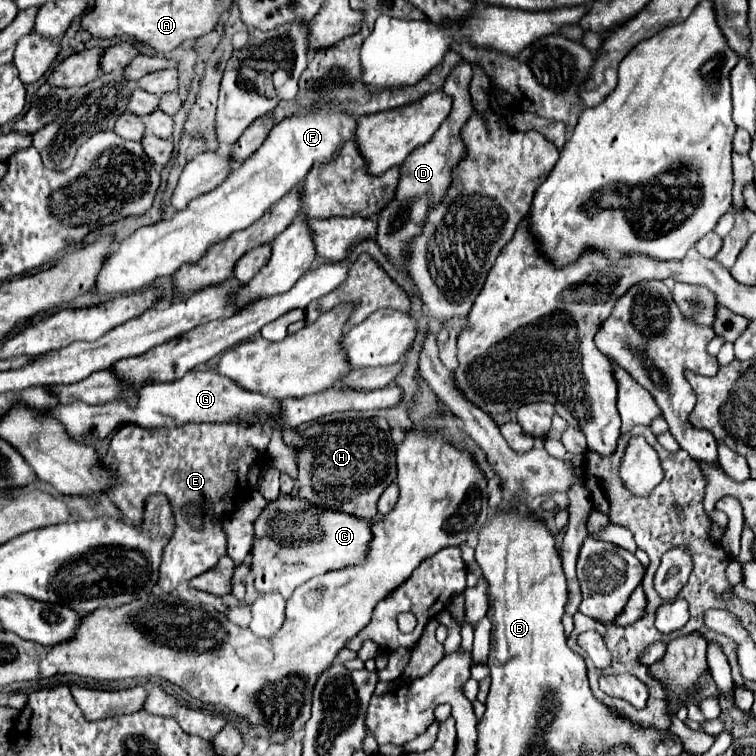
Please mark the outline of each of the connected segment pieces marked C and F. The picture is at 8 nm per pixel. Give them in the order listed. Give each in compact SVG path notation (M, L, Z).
M279 496L269 502L253 522L255 542L251 548L251 574L257 592L276 589L283 598L289 598L297 586L315 576L363 562L373 540L371 524L379 520L381 516L363 520L339 510L319 508L299 496Z
M313 112L313 114L285 118L271 130L269 138L261 144L261 148L253 156L249 156L243 164L239 164L235 170L231 170L231 174L227 176L227 180L221 186L191 200L191 204L187 204L187 208L175 212L171 218L163 218L151 226L143 226L135 234L125 238L117 246L117 250L107 256L103 270L97 276L97 292L101 292L101 294L135 292L135 290L151 286L155 282L155 278L159 278L159 276L175 274L181 268L181 264L185 264L185 262L197 262L207 252L207 248L211 244L221 242L231 232L243 230L249 224L253 224L255 220L259 220L269 210L271 204L275 204L281 196L285 196L295 184L299 184L305 178L305 174L315 164L315 160L327 162L327 160L335 158L339 154L343 142L353 138L353 134L355 134L355 118L347 116L345 112Z

